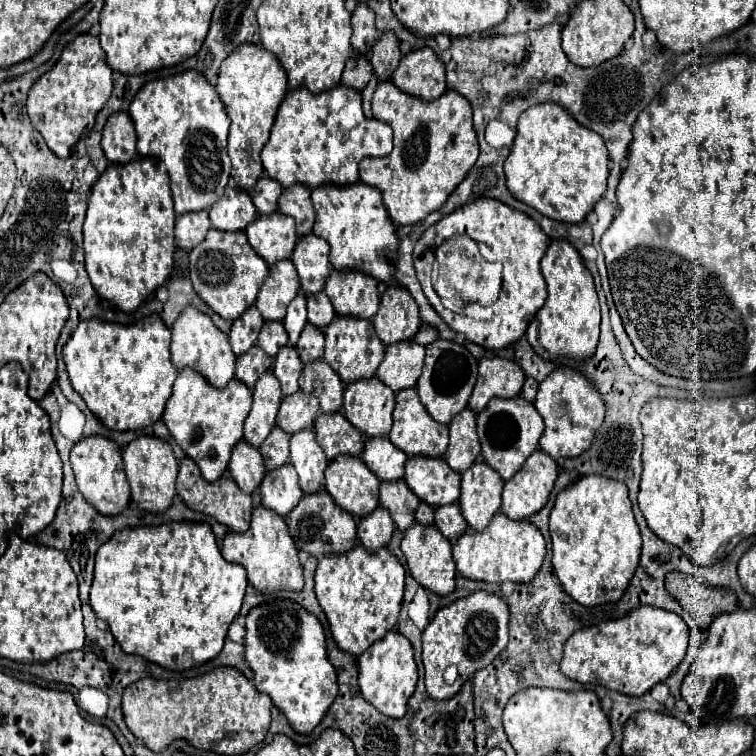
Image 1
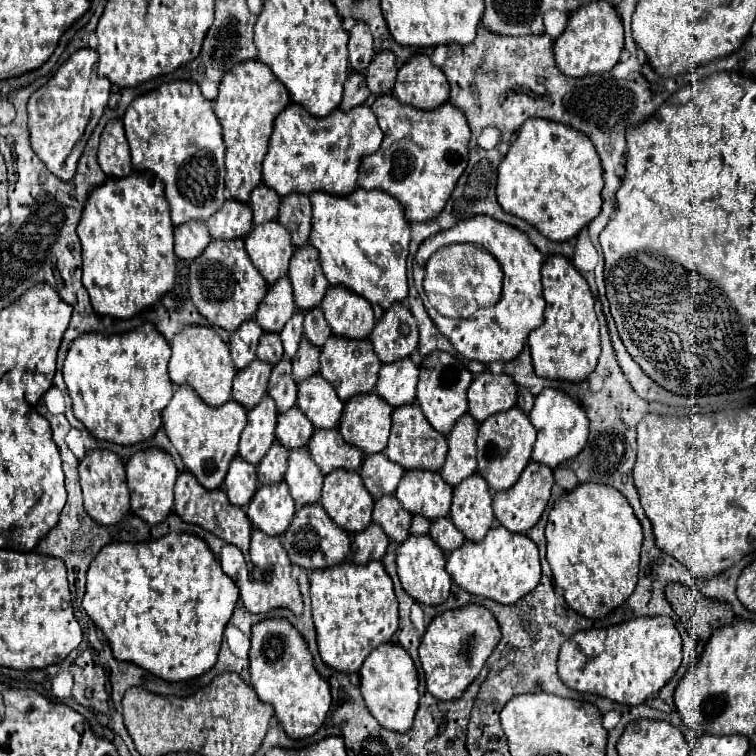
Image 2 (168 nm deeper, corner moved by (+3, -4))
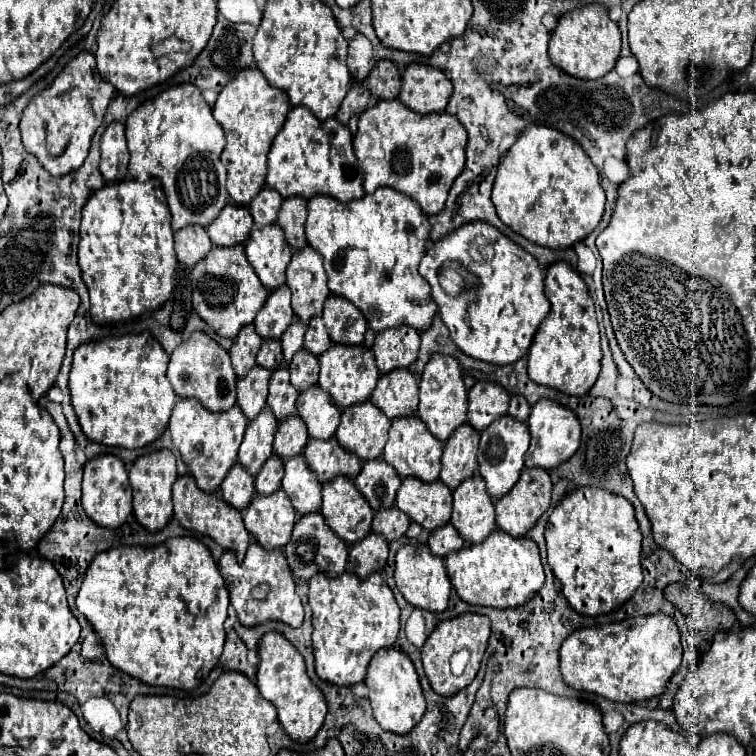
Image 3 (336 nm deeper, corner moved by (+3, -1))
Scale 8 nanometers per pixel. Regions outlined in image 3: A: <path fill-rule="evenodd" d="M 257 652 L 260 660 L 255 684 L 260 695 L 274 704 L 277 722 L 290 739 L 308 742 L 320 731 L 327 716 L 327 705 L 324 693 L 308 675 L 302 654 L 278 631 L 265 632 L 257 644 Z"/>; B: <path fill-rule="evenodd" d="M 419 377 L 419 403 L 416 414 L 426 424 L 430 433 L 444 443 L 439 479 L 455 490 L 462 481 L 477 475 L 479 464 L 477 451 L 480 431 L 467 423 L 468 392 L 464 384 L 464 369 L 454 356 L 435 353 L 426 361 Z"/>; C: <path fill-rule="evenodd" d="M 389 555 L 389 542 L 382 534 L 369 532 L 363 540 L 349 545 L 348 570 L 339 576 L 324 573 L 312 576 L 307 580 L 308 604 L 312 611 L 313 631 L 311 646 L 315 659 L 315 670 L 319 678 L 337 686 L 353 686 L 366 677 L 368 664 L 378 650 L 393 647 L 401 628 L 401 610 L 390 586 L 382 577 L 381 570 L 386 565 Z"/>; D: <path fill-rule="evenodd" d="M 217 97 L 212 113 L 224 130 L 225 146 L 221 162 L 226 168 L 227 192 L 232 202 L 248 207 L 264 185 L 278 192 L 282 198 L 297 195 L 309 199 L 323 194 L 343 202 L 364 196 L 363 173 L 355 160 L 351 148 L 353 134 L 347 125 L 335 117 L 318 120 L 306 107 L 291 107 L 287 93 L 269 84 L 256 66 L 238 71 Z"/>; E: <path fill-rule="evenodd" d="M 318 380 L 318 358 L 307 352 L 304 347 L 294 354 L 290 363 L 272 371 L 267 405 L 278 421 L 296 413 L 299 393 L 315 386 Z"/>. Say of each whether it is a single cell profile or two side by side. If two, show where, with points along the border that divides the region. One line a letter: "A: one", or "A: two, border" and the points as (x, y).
A: one
B: two, border (466, 423), (462, 423), (444, 443)
C: two, border (348, 570), (352, 570), (360, 577), (372, 571), (380, 572)
D: two, border (290, 106), (283, 124), (275, 134), (267, 151), (265, 184)
E: two, border (286, 365), (290, 382), (299, 392)

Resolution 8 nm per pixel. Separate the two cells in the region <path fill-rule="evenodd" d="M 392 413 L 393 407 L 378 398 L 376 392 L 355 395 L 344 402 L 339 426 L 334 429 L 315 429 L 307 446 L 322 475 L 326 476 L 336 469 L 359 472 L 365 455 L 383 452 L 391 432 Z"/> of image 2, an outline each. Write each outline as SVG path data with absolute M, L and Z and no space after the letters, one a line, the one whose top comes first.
M376 392L355 395L344 402L344 410L337 429L346 442L358 447L364 455L381 453L386 449L390 436L392 413L393 407L384 399L378 398Z
M337 428L315 429L307 449L325 476L336 469L359 472L365 456L358 447L346 442Z

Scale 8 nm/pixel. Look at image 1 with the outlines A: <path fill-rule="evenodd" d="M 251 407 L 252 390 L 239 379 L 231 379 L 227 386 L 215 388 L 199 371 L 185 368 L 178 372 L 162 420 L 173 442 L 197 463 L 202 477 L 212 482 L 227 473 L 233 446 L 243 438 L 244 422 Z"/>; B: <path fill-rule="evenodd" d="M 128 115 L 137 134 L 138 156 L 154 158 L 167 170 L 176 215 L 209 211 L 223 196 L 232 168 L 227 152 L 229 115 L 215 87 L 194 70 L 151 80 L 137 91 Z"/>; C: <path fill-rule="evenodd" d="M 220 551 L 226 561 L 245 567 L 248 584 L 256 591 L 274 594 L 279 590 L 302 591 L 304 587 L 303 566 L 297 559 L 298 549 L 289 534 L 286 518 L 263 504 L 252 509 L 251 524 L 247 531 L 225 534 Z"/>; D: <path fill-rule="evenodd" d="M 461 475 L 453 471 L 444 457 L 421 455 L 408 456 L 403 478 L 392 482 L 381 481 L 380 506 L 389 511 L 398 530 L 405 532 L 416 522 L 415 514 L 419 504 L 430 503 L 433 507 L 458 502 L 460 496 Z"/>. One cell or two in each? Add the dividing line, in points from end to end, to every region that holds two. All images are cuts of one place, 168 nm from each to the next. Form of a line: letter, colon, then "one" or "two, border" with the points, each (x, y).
A: one
B: one
C: one
D: two, border (403, 477), (408, 488), (421, 502)

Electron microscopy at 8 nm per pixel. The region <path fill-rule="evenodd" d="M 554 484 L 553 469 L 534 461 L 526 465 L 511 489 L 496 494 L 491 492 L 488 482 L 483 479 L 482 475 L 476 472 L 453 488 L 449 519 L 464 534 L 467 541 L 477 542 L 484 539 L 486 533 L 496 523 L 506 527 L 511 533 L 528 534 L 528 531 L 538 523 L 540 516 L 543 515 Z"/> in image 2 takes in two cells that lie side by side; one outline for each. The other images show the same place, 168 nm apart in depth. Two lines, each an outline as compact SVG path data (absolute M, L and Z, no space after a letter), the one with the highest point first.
M530 461L511 489L493 494L493 513L496 523L506 527L511 533L528 534L543 515L554 484L553 469L542 463Z
M478 472L453 488L449 519L464 534L465 540L474 542L484 539L489 529L496 525L493 492Z

